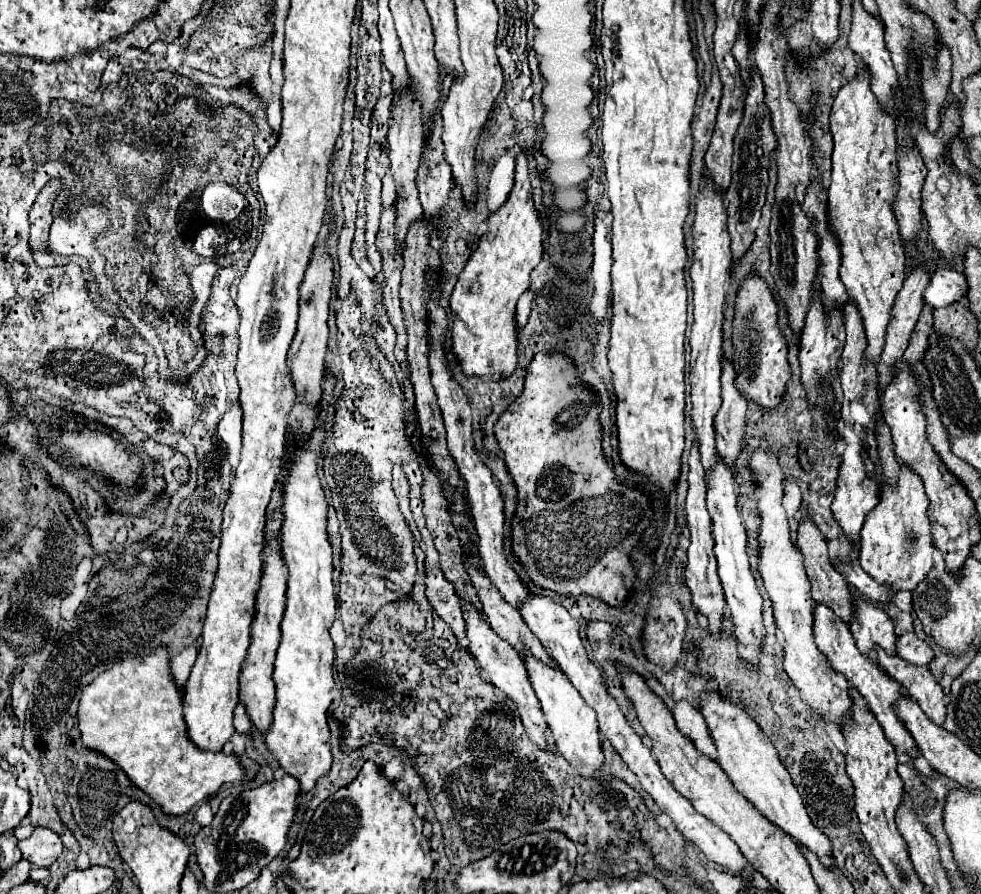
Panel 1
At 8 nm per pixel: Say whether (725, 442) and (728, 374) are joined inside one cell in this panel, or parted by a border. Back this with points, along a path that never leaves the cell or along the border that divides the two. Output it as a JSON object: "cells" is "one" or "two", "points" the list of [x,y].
{"cells":"one","points":[[730,438],[733,416]]}

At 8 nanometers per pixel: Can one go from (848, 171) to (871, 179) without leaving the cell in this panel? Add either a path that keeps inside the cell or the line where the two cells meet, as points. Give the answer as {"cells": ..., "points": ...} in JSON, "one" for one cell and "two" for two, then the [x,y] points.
{"cells":"one","points":[[859,171]]}

